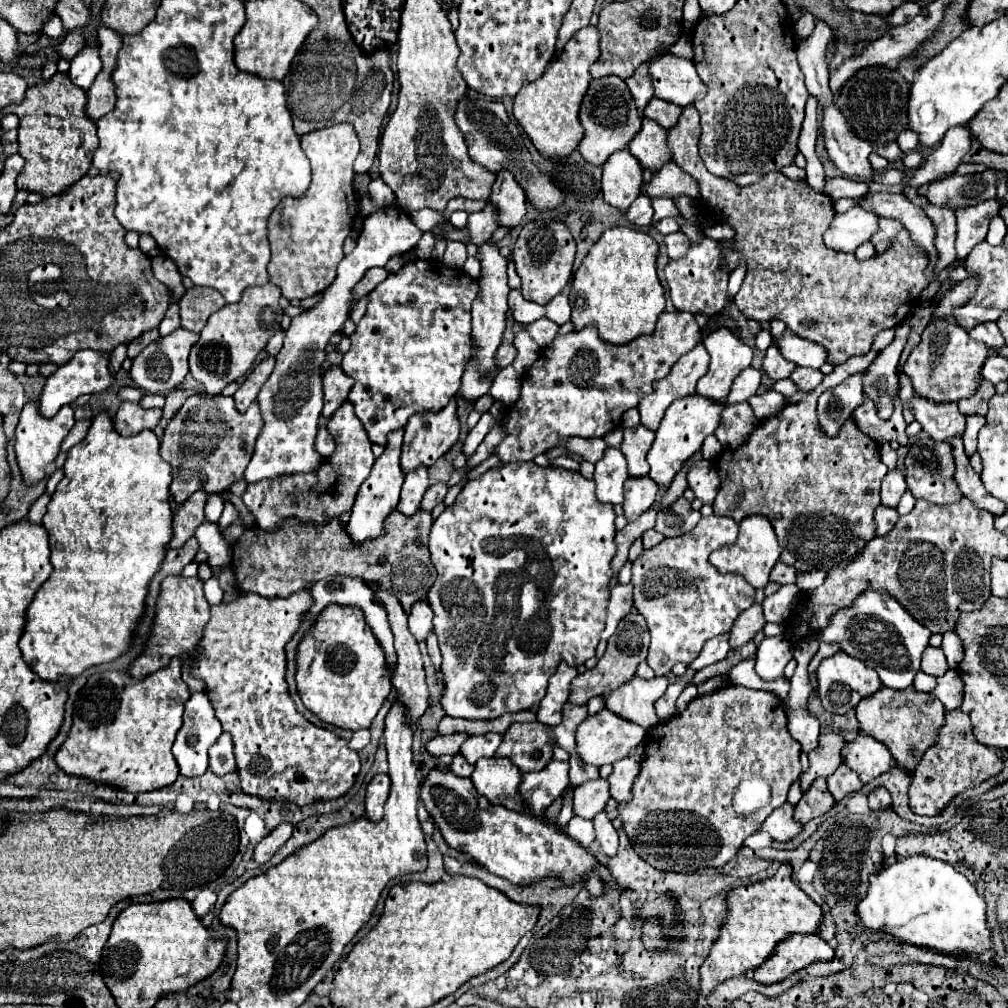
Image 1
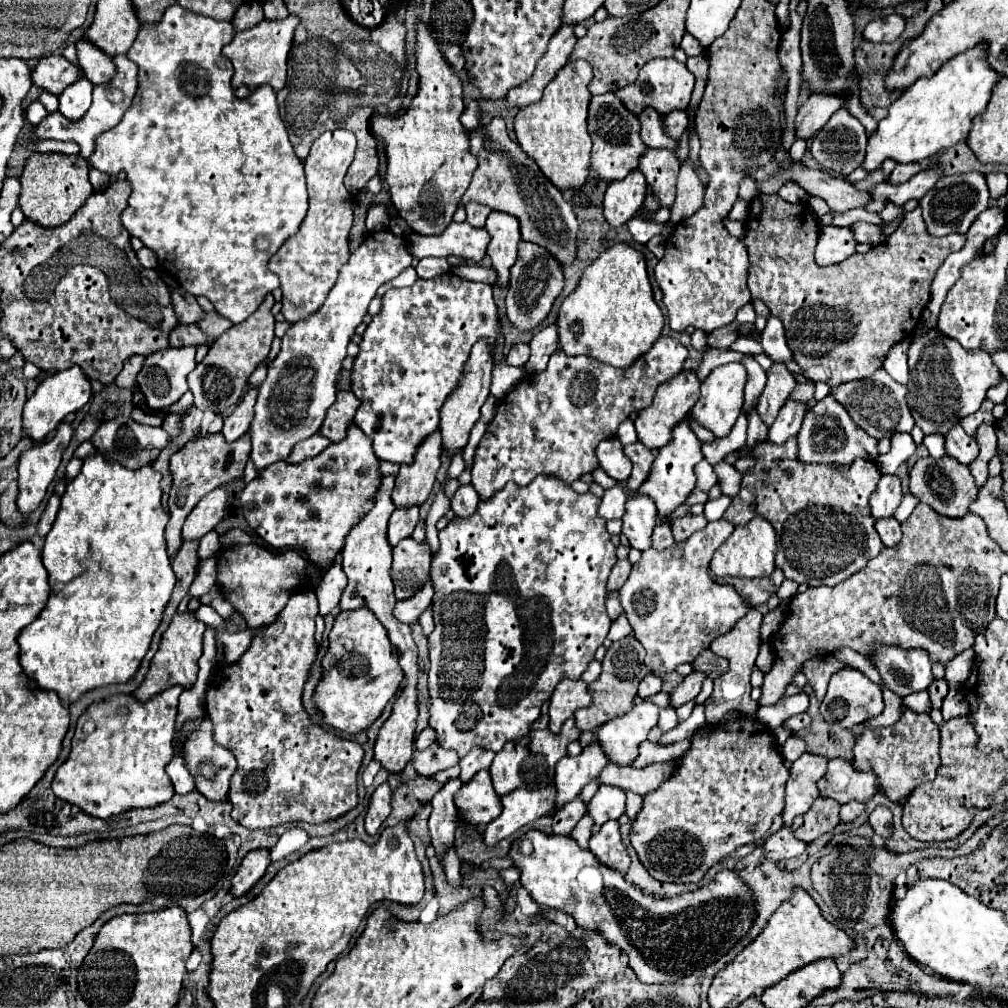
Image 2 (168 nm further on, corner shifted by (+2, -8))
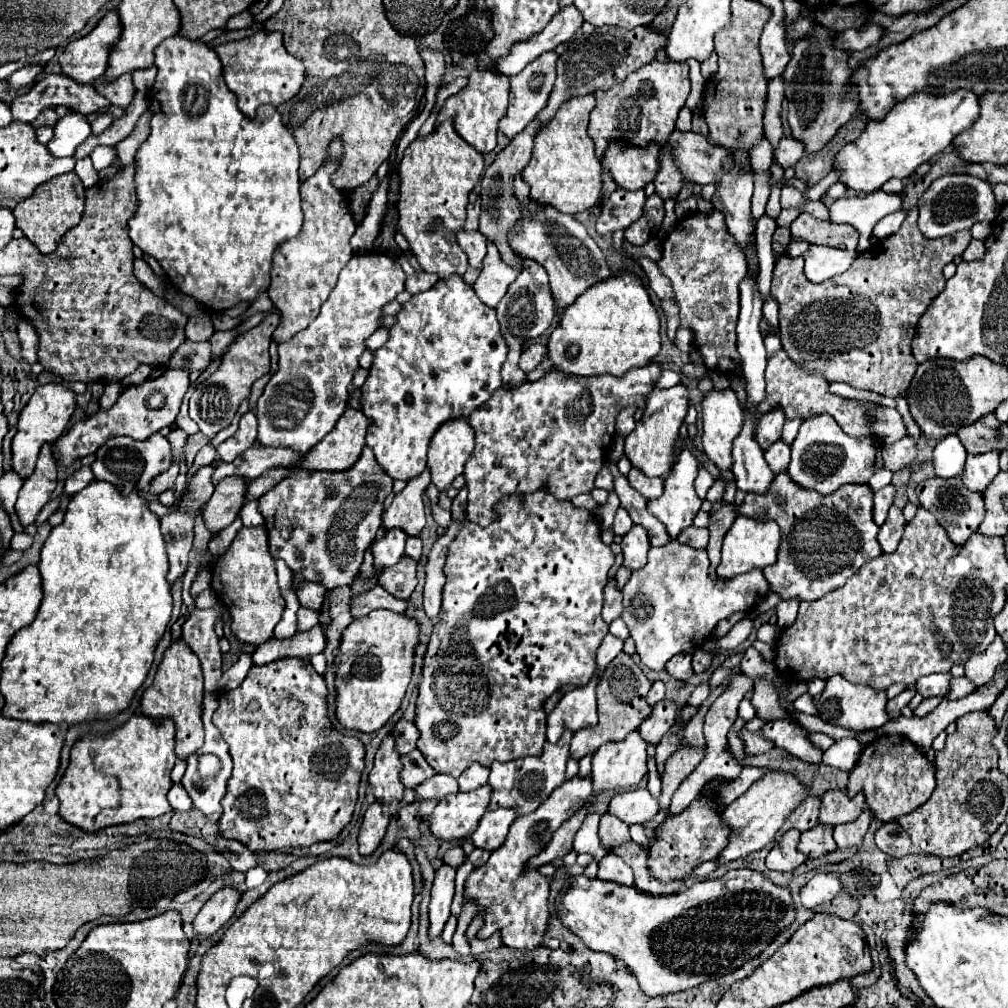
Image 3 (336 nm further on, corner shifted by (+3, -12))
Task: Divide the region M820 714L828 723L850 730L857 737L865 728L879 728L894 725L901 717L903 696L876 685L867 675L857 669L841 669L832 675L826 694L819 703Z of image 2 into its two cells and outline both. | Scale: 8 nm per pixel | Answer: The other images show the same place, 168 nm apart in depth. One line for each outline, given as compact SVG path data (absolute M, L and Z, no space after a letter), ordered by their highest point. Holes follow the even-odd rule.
M841 669L832 675L826 694L819 703L820 714L828 723L850 729L863 721L880 715L884 710L883 687L876 685L867 675L857 669Z
M883 688L883 701L885 706L880 715L875 715L871 719L863 721L860 725L849 729L850 734L853 735L854 738L862 734L865 728L879 728L894 725L894 723L900 720L903 707L905 707L903 696L898 696L898 694L894 694L894 691Z

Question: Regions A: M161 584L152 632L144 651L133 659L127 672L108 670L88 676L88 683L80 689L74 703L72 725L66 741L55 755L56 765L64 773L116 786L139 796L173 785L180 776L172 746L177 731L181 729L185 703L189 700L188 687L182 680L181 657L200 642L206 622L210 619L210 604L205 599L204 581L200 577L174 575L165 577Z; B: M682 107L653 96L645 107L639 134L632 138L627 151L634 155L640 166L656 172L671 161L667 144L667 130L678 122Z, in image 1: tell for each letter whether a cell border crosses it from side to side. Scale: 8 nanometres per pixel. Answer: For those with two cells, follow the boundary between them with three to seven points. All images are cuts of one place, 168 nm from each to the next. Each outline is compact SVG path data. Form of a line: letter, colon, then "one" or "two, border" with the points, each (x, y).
A: two, border (180, 658), (173, 657), (164, 666), (142, 678), (133, 677), (127, 671)
B: two, border (642, 117), (647, 116), (651, 118), (666, 130)

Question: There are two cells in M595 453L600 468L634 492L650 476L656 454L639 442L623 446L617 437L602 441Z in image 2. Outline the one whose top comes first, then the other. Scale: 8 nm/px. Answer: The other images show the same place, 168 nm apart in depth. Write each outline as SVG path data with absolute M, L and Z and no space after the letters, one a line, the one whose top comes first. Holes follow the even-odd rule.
M617 437L602 441L596 448L600 468L612 479L625 482L630 478L632 462L626 457L623 445Z
M639 442L623 446L623 450L626 457L632 462L630 478L624 482L624 485L635 492L642 483L646 482L647 476L650 476L656 453Z

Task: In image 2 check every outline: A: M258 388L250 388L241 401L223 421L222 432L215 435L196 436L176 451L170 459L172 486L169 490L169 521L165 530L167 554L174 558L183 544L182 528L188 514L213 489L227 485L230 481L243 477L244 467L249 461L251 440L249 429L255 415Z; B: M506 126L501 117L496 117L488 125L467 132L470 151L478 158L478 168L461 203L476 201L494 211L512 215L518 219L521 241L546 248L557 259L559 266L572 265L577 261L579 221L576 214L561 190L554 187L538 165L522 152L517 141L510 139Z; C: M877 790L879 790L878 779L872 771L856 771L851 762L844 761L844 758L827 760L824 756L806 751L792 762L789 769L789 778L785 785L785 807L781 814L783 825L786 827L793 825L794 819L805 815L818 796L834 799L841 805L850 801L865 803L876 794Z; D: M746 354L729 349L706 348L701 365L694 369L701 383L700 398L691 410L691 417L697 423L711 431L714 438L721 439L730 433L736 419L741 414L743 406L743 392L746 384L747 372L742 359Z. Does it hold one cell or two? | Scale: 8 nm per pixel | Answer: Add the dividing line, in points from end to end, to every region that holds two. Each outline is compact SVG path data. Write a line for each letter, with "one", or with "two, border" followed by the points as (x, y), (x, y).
A: two, border (222, 432), (221, 435), (228, 442), (234, 441), (246, 432), (248, 433)
B: one
C: two, border (828, 760), (824, 773), (816, 783), (819, 795)
D: two, border (741, 362), (733, 361), (717, 366), (701, 383)

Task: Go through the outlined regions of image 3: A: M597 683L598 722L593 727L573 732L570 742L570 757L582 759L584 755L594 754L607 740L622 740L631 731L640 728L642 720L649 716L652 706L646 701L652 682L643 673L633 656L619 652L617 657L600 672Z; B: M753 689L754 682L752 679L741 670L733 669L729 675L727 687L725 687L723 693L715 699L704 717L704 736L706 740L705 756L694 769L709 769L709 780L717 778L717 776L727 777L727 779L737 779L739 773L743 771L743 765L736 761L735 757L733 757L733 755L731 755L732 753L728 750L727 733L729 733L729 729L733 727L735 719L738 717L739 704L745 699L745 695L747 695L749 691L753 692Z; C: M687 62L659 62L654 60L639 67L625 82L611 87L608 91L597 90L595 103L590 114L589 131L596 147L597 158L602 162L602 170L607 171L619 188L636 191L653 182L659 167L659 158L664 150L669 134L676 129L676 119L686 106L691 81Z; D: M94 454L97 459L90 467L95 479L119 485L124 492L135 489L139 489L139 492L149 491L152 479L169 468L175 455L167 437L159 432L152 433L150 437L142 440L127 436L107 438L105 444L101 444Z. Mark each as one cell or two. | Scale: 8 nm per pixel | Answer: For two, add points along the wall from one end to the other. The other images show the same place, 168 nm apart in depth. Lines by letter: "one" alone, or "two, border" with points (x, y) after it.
A: one
B: one
C: two, border (663, 147), (655, 141), (639, 146), (623, 138), (613, 138), (603, 151), (601, 160)
D: one

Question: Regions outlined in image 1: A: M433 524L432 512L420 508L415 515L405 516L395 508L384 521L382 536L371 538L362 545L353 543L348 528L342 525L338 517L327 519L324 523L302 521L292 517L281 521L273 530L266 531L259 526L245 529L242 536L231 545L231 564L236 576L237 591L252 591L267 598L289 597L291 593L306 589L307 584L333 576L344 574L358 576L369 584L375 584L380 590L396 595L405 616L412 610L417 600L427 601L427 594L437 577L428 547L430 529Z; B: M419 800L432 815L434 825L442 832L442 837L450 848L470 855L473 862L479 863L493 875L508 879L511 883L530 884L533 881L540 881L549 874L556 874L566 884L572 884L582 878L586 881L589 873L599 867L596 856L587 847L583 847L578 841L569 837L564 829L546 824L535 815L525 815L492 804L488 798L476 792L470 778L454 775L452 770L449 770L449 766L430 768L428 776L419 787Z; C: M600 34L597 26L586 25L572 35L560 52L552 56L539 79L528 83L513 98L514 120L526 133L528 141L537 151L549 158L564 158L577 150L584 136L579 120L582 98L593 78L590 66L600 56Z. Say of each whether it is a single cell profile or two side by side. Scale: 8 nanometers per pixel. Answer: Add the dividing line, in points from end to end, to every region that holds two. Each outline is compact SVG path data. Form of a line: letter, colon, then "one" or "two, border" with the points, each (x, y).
A: one
B: one
C: one

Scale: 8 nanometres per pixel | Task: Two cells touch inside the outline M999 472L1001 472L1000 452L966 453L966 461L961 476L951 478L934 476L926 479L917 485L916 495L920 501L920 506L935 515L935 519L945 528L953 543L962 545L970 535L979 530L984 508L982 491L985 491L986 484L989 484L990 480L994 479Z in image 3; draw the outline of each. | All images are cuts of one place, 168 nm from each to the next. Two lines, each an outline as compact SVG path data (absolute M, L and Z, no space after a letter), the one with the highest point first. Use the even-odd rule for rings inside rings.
M1000 452L966 453L966 461L960 479L965 487L982 494L982 491L986 489L986 484L989 484L999 472L1001 472Z
M934 476L926 479L917 485L916 495L918 501L920 501L920 506L928 509L935 515L937 522L945 528L949 538L956 545L962 545L970 535L979 530L984 508L982 494L973 492L965 487L963 482L961 482L960 476L951 478Z

